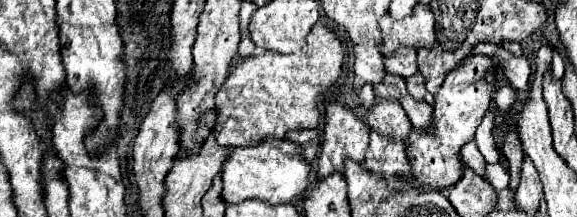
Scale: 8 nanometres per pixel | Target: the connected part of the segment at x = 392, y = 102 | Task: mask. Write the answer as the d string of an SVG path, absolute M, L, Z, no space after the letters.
M376 97L376 105L368 111L368 125L378 131L380 135L386 135L394 141L402 141L406 147L410 145L408 137L412 131L412 123L408 115L404 113L400 101L396 99L380 99Z

